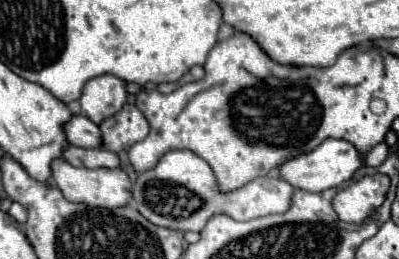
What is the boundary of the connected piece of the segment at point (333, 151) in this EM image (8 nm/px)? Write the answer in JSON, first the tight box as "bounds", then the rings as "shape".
{"bounds":[280,139,364,191],"shape":[[[326,139],[322,145],[318,145],[308,155],[300,155],[296,159],[290,159],[280,167],[282,179],[288,179],[292,187],[304,189],[304,191],[326,191],[332,187],[342,185],[344,181],[352,179],[354,173],[364,165],[364,157],[358,153],[358,149],[344,139]]]}

